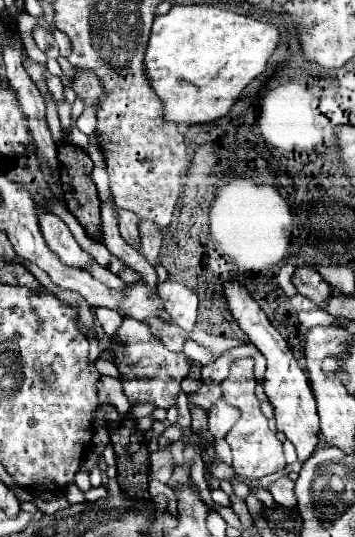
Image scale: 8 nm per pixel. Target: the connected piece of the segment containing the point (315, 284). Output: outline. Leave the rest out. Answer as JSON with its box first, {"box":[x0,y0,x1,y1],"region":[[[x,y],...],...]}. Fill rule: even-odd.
{"box":[291,267,331,307],"region":[[[297,267],[293,277],[291,277],[295,289],[309,297],[311,301],[315,301],[319,307],[325,305],[325,299],[331,295],[329,291],[329,283],[311,267]]]}

